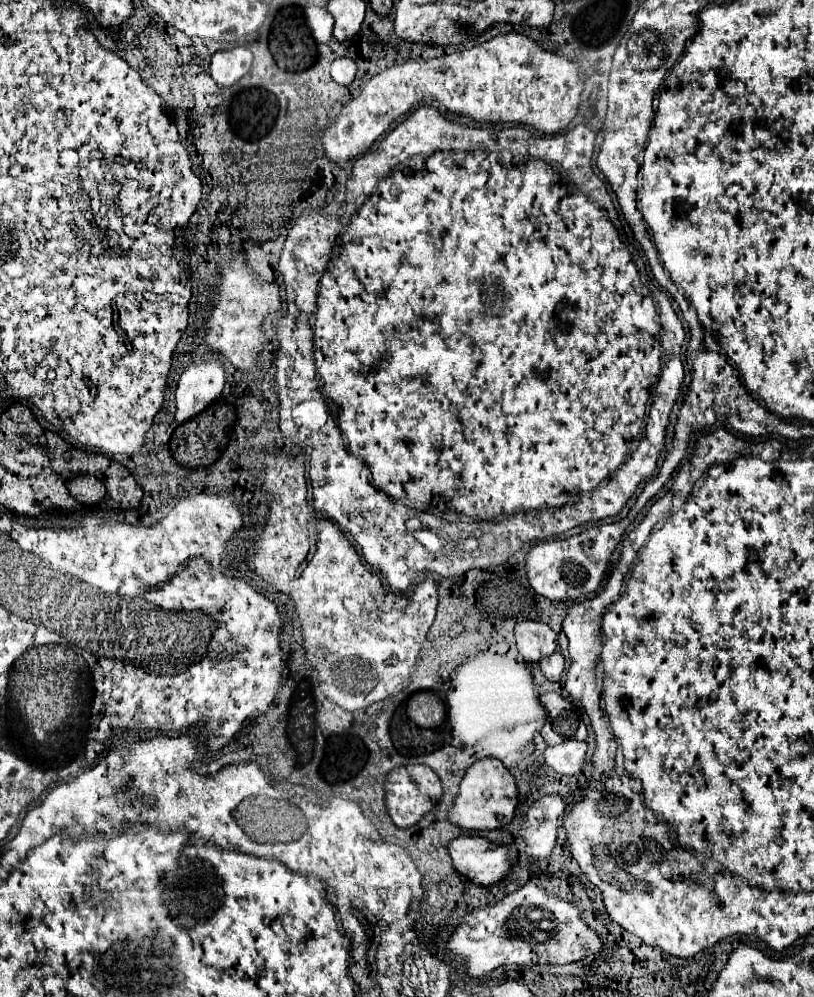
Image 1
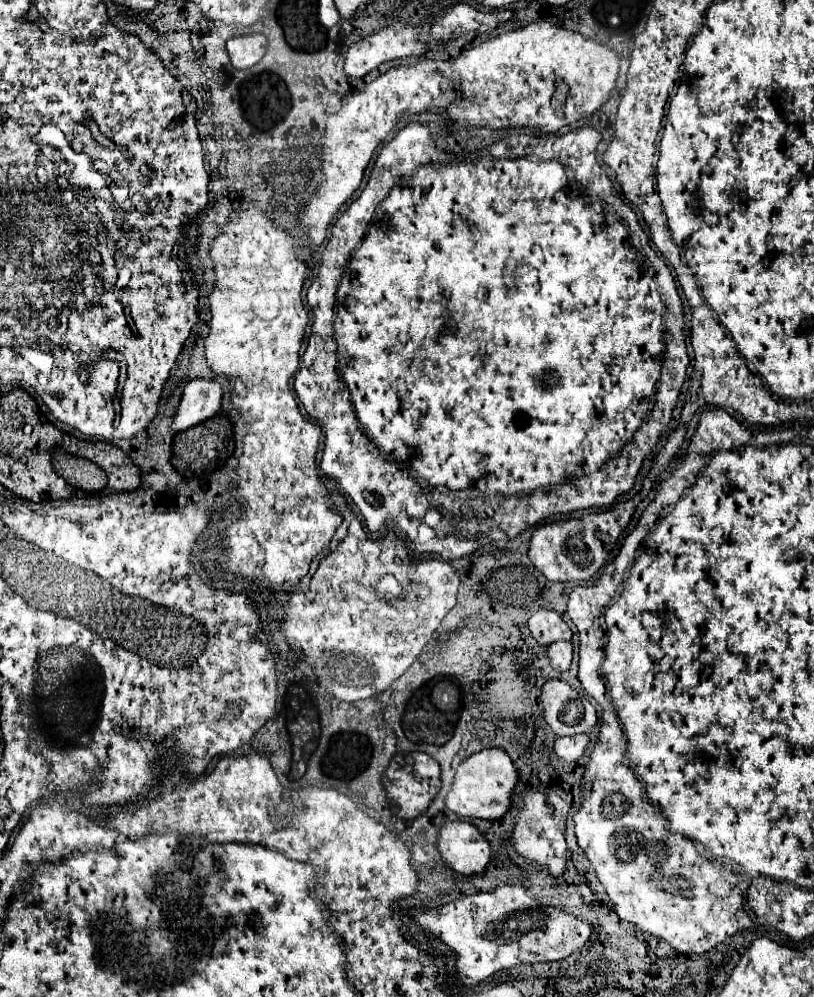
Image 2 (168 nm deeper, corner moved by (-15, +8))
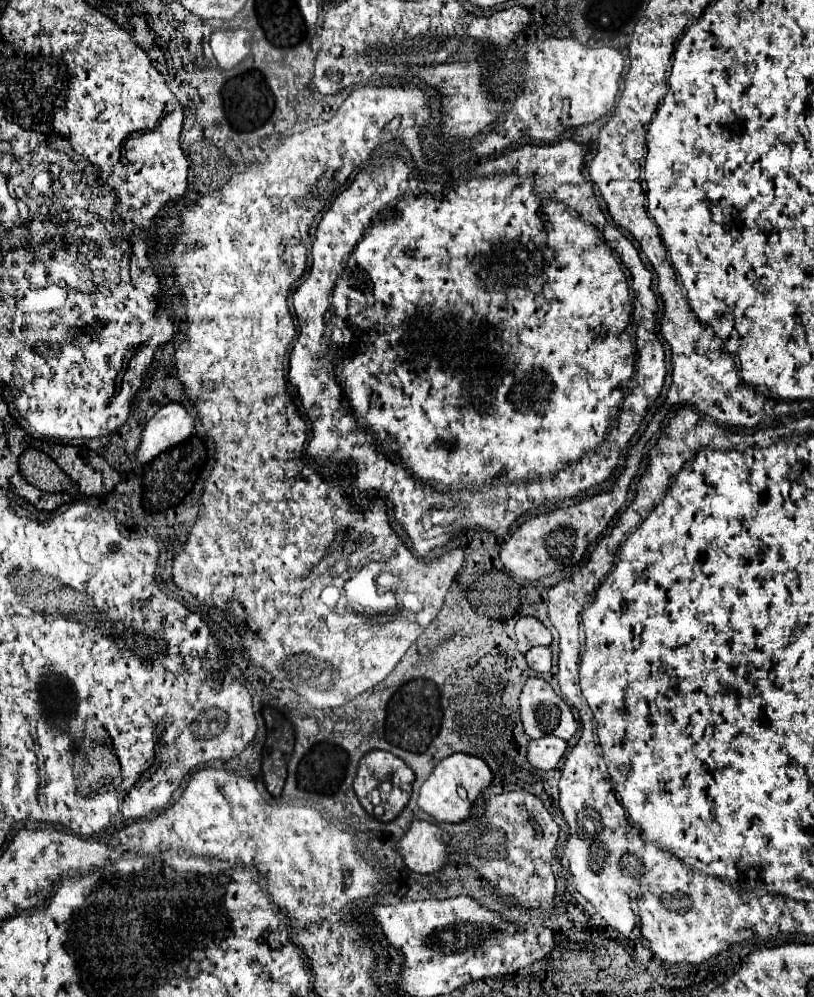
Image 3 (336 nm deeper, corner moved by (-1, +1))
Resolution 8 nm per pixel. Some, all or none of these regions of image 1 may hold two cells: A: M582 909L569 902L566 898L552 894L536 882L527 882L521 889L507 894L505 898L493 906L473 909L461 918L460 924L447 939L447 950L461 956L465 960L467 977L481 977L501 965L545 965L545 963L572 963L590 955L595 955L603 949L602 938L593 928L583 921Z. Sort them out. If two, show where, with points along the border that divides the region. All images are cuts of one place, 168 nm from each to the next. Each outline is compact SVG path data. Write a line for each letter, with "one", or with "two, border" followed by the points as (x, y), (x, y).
A: one

